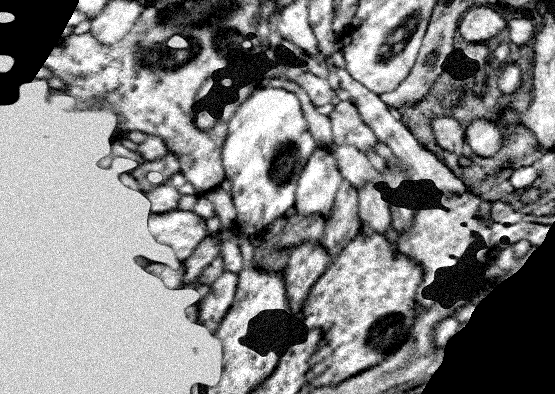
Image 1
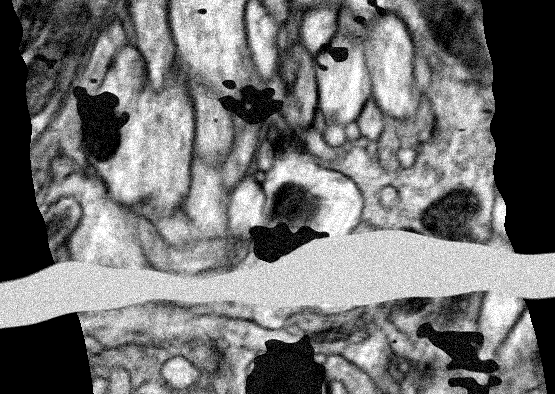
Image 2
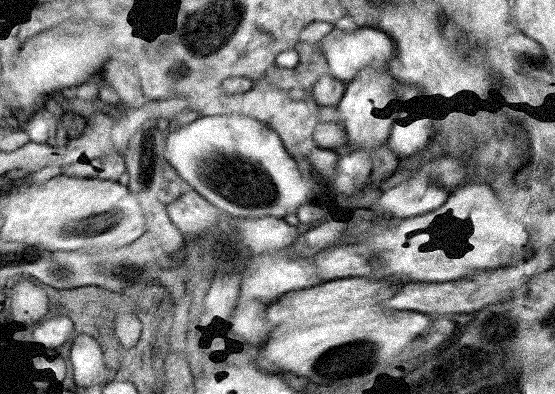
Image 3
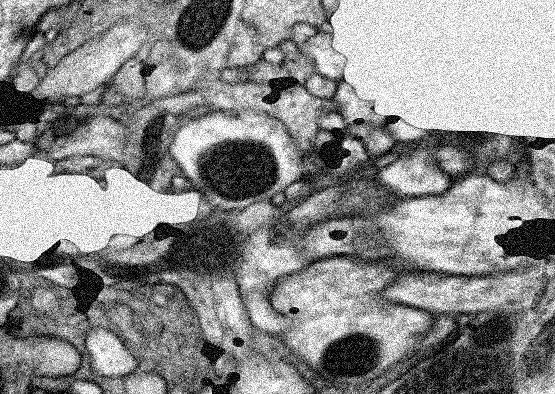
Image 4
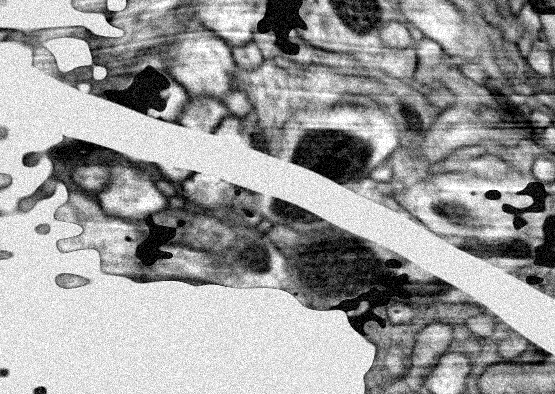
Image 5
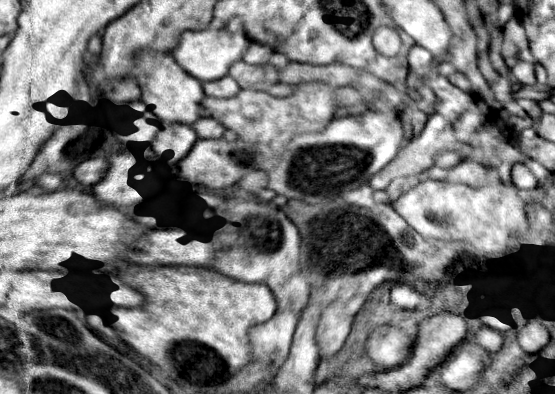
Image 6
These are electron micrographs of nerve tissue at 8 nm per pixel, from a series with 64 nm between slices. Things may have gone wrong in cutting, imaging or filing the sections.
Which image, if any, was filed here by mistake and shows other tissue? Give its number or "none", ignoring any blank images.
none

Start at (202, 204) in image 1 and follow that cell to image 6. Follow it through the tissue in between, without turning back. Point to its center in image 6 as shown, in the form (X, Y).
(207, 128)

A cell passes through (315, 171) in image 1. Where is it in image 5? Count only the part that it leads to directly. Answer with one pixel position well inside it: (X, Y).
(279, 235)

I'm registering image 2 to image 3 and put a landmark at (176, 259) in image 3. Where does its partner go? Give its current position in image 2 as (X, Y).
(230, 326)

